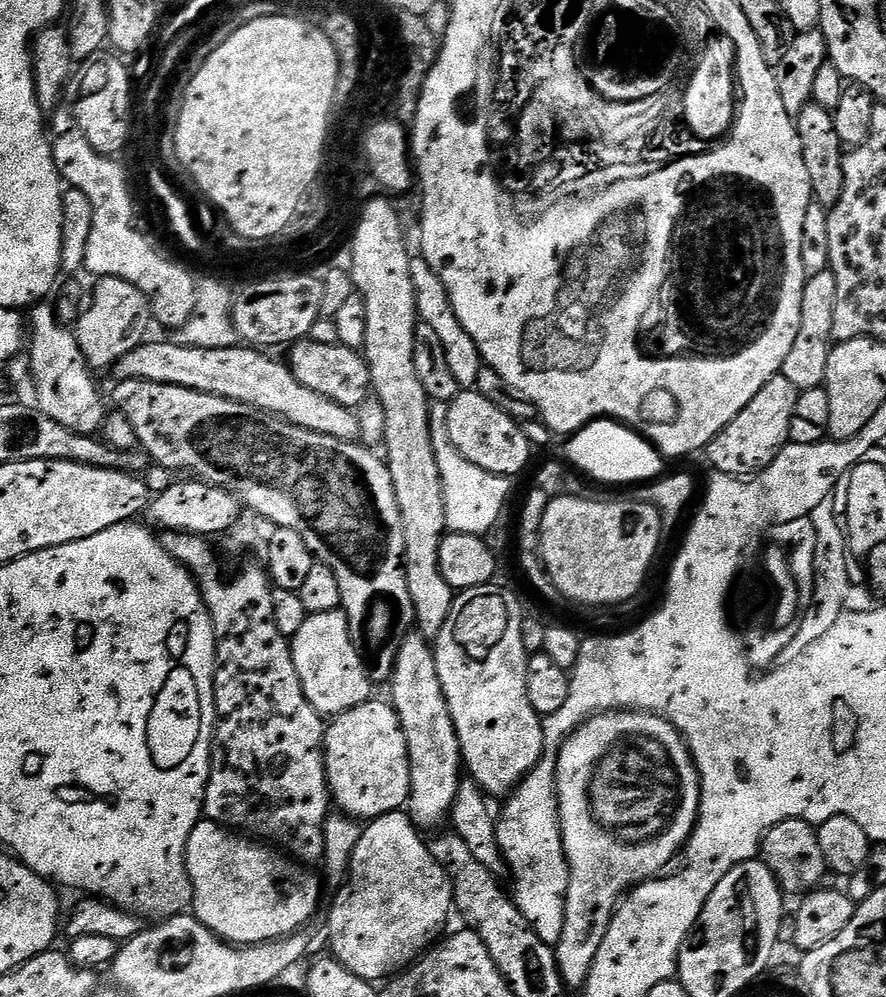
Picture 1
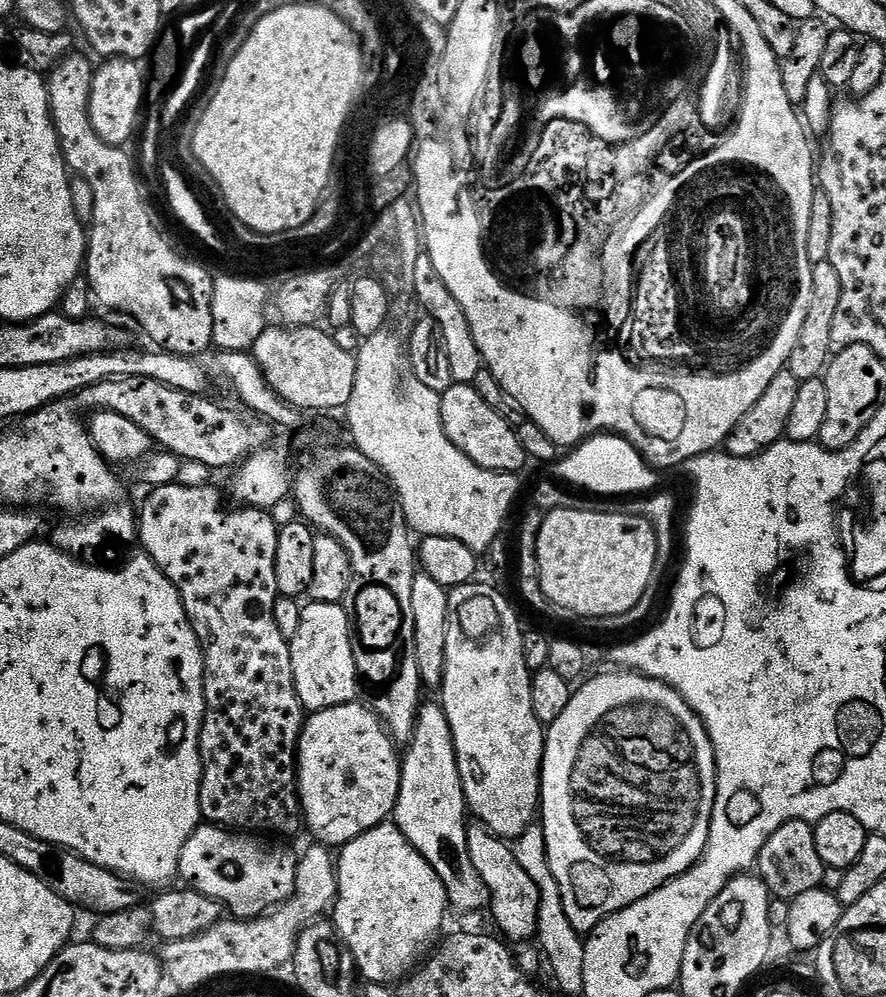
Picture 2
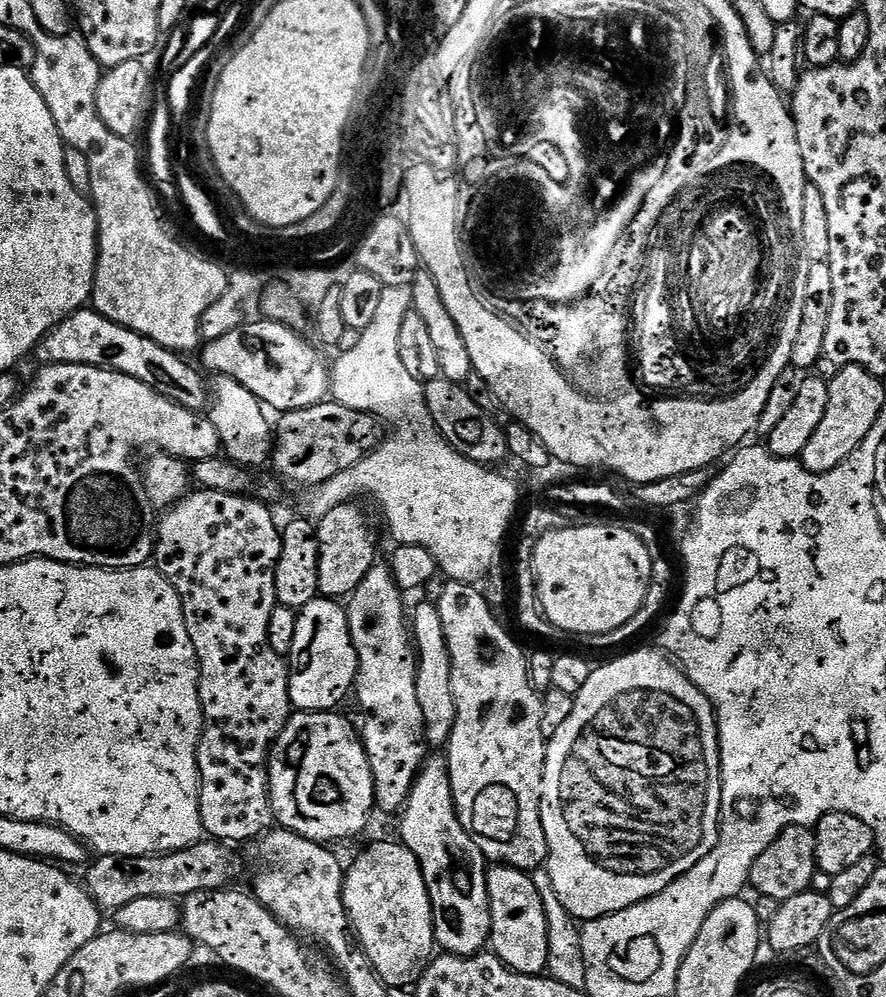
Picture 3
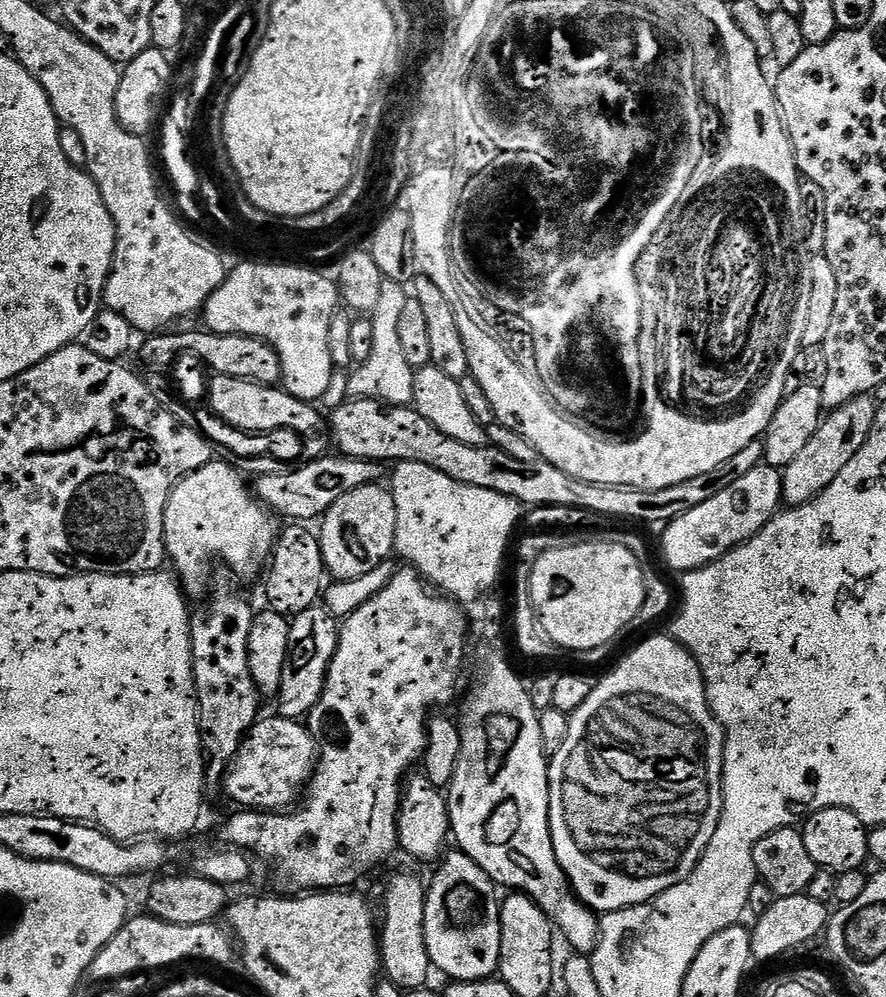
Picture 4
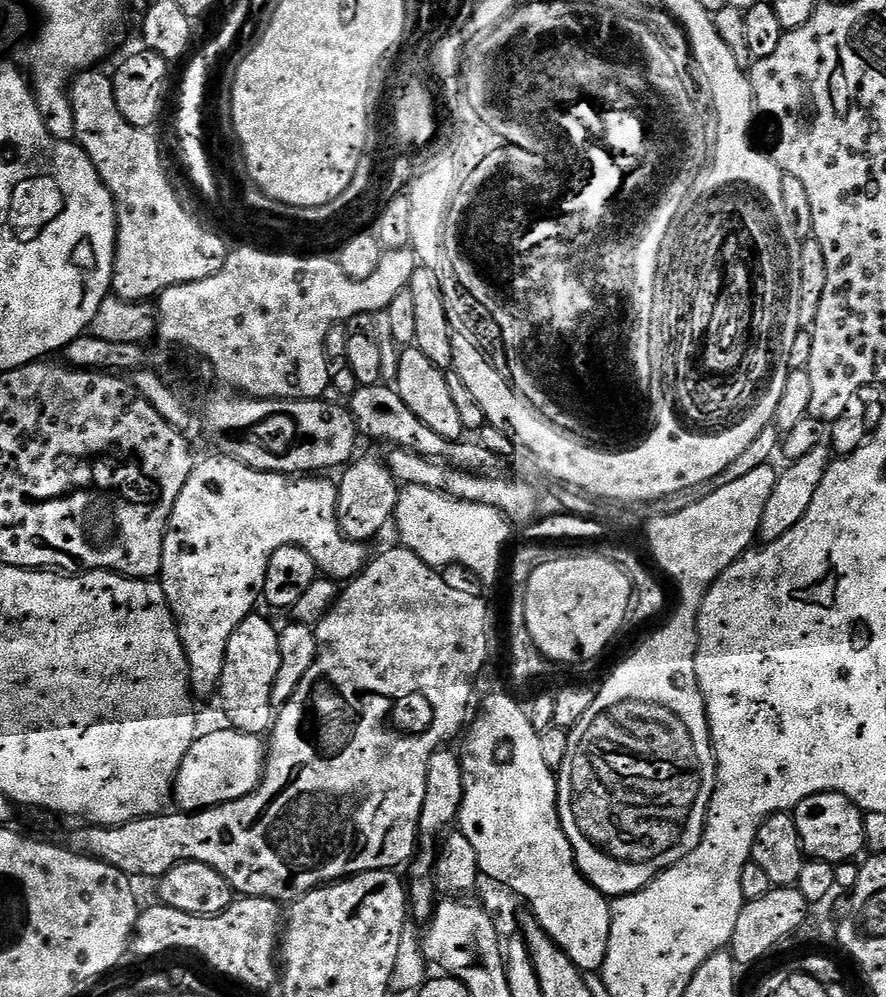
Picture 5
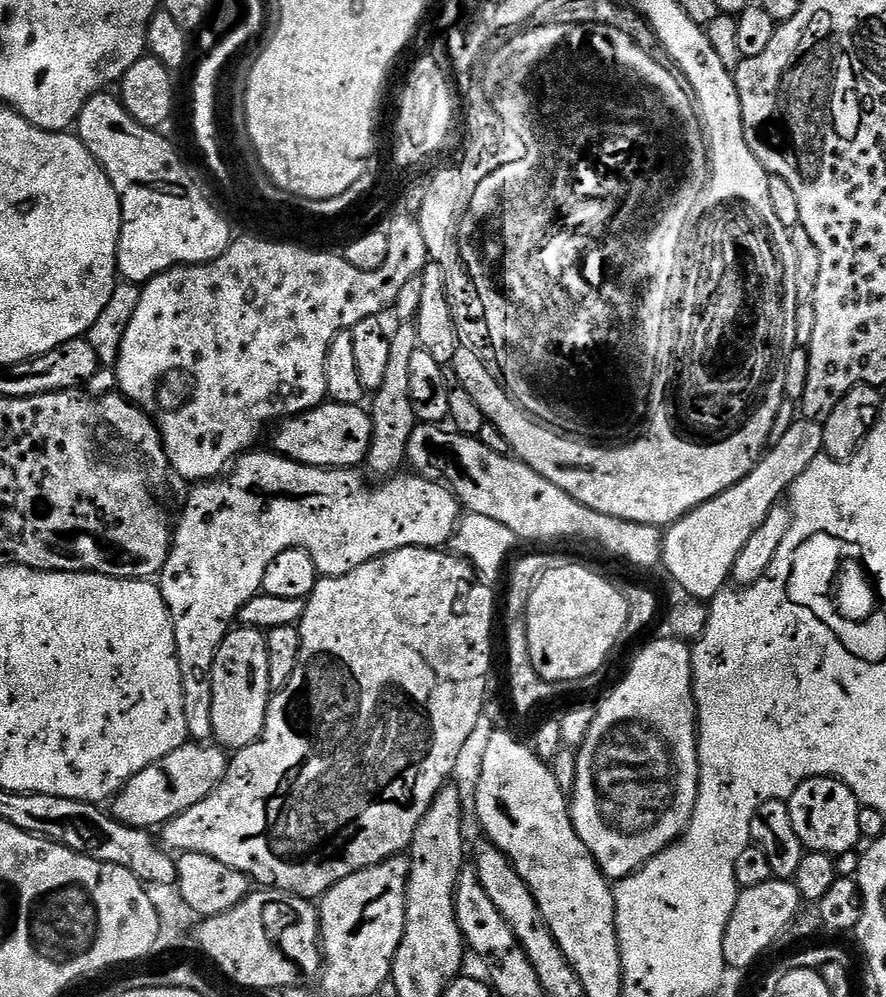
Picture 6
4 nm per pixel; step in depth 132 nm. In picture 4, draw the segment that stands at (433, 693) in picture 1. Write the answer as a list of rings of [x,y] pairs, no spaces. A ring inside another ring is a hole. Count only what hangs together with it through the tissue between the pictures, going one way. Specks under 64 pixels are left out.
[[[450,852],[435,865],[437,876],[426,888],[426,950],[431,967],[436,972],[445,972],[449,981],[487,980],[495,977],[500,967],[501,901],[498,896],[496,900],[498,885],[466,853]]]

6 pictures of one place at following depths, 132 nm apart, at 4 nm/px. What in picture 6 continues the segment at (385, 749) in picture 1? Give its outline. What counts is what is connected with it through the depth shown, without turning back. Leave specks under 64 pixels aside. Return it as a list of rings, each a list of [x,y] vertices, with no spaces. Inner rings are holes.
[[[185,742],[178,750],[166,754],[166,758],[146,766],[146,770],[135,772],[134,778],[128,779],[111,801],[111,815],[131,828],[159,829],[209,796],[222,782],[229,763],[225,749],[219,746]]]

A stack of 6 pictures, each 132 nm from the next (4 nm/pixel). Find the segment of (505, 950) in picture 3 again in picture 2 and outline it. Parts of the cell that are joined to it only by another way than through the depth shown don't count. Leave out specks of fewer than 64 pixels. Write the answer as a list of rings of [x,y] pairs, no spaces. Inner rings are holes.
[[[476,822],[468,829],[468,853],[470,854],[470,862],[474,862],[474,870],[478,870],[478,874],[484,883],[486,900],[490,908],[492,904],[492,916],[496,919],[497,926],[512,940],[531,941],[528,939],[531,936],[533,939],[537,935],[536,922],[540,909],[540,891],[534,886],[534,880],[530,878],[530,874],[526,874],[526,870],[522,870],[515,851],[500,837],[493,836],[483,824]]]

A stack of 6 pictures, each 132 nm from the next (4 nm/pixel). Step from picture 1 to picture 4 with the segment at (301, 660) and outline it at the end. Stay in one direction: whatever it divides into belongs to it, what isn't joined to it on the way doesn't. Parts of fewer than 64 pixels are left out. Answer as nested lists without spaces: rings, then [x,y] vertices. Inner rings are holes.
[[[323,606],[307,608],[291,617],[286,666],[282,670],[282,682],[278,693],[279,715],[285,716],[288,720],[300,720],[312,711],[320,691],[324,688],[324,676],[328,673],[328,664],[336,649],[337,635],[337,617],[331,616]]]

